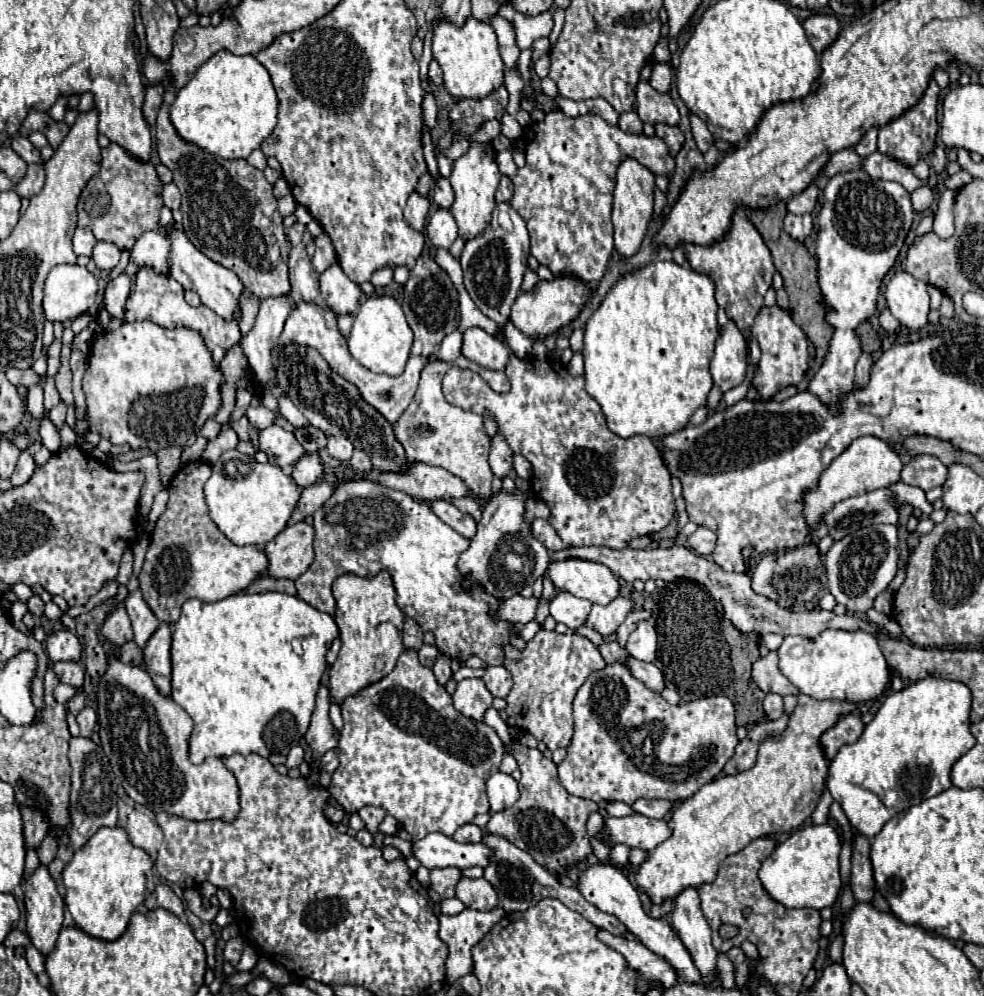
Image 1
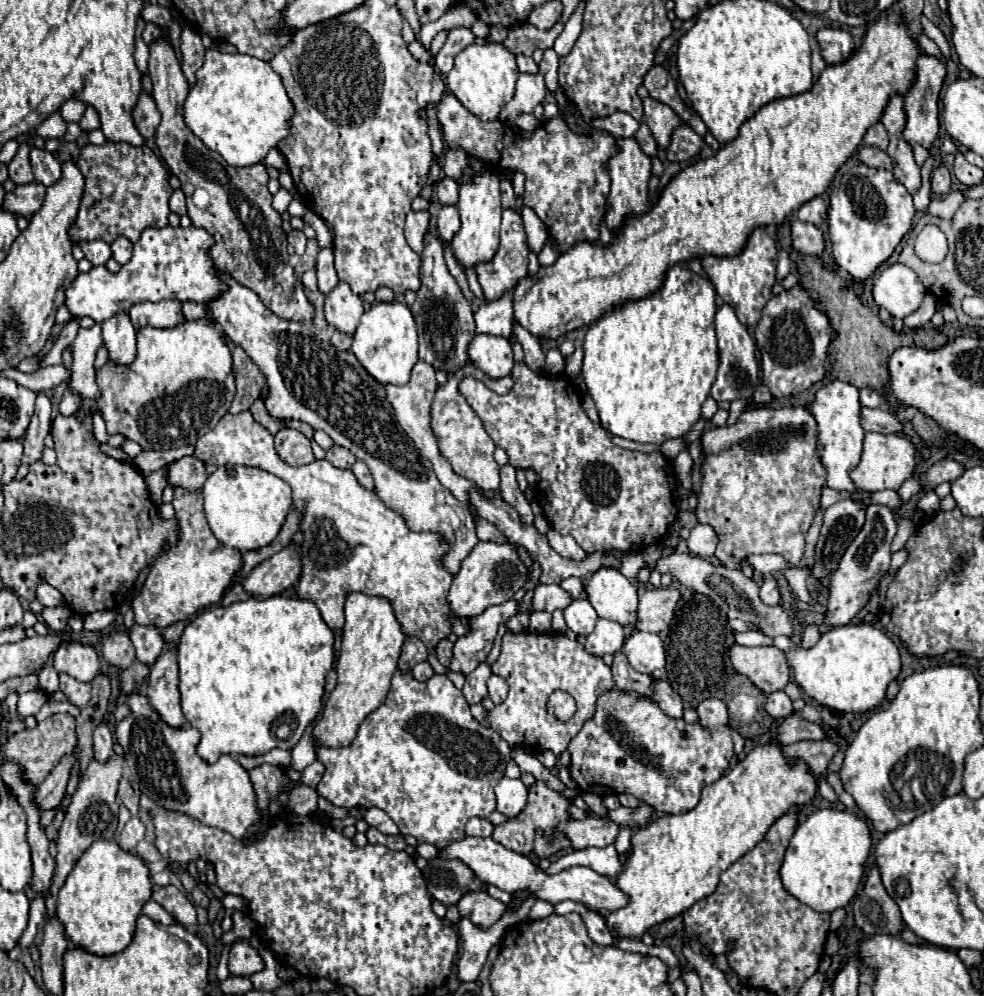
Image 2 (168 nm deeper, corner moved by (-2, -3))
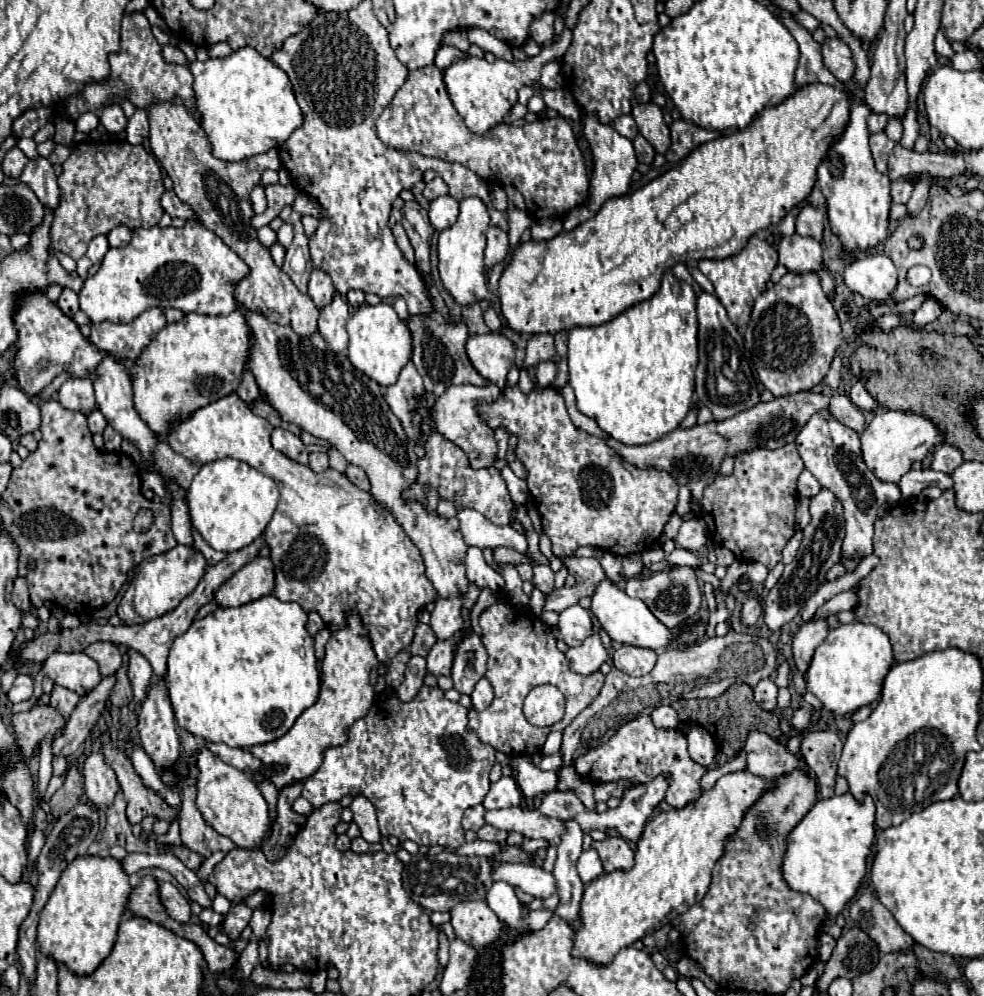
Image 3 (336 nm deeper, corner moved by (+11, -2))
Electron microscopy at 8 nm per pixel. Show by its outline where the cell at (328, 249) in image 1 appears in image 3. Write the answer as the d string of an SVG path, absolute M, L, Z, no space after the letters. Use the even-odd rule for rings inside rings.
M315 267L311 271L311 279L309 279L309 295L311 295L313 303L321 309L321 307L325 307L325 303L329 303L333 293L335 293L335 287L331 283L331 277L325 271L321 271L319 267Z

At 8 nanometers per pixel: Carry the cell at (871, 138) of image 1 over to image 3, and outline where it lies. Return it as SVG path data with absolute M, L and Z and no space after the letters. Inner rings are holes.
M869 115L867 117L867 129L869 129L869 133L879 133L879 131L883 131L885 129L885 125L887 125L887 121L889 119L885 119L885 115Z

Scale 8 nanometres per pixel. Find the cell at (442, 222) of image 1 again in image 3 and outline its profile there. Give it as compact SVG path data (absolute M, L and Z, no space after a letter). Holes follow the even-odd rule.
M449 195L431 201L429 205L429 221L435 231L443 231L457 221L457 201Z

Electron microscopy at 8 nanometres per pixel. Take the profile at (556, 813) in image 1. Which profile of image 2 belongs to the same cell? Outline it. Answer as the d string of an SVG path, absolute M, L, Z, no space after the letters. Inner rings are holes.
M536 782L534 786L528 788L528 804L526 804L526 808L516 818L496 826L492 838L496 842L500 842L502 846L514 850L514 852L520 852L520 854L534 852L538 858L548 858L550 854L556 854L558 850L570 846L570 842L556 828L558 822L570 818L568 812L566 812L568 804L570 804L568 798L564 798L562 794L550 790L544 782Z

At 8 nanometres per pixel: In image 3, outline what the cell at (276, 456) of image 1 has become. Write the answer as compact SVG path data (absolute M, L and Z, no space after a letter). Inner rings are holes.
M275 427L273 435L271 435L271 445L273 445L273 449L281 451L289 459L293 459L297 463L303 463L303 465L307 463L309 453L307 453L303 441L297 435L293 435L293 433L289 433L289 431L281 429L281 427Z

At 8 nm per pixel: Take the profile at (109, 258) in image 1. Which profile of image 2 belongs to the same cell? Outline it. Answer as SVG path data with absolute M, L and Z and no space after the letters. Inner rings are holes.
M124 236L116 238L112 242L112 256L118 260L118 264L126 264L132 258L132 242Z

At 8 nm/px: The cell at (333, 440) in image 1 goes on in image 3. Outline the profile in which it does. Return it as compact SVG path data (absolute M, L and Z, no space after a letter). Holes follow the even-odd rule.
M311 453L309 455L309 467L313 471L317 471L317 473L329 469L329 457L327 457L327 453Z

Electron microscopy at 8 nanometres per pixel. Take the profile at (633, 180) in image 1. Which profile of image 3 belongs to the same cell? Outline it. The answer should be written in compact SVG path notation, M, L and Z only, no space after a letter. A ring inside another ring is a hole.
M593 115L585 117L583 133L585 133L589 147L591 147L591 153L593 153L593 173L591 173L587 209L591 213L597 213L607 199L629 193L629 183L631 183L631 175L637 167L637 157L635 157L635 151L633 151L633 143L629 139L625 139L623 135L613 131L611 125L597 123L597 119L593 119Z

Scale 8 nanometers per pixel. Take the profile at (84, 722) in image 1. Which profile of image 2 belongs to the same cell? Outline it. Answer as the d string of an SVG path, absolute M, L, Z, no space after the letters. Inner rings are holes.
M100 724L94 730L94 758L98 762L106 762L110 760L110 756L114 756L114 740L110 730L104 724Z

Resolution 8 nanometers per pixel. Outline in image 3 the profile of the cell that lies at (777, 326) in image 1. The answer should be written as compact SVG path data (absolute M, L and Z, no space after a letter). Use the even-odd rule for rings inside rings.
M787 273L753 303L751 321L745 331L745 347L751 351L759 381L773 397L807 391L819 385L829 371L839 343L841 325L837 313L821 291L815 273Z

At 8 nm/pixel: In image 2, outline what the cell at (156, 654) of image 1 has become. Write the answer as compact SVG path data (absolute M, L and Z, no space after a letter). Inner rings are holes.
M166 650L152 664L148 678L148 702L168 726L182 728L186 724L180 708L176 650Z

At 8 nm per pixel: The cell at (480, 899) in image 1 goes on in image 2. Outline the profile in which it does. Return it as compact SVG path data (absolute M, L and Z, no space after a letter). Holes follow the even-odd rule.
M470 892L458 902L458 910L462 918L468 918L472 924L486 930L502 918L506 906L486 892Z

